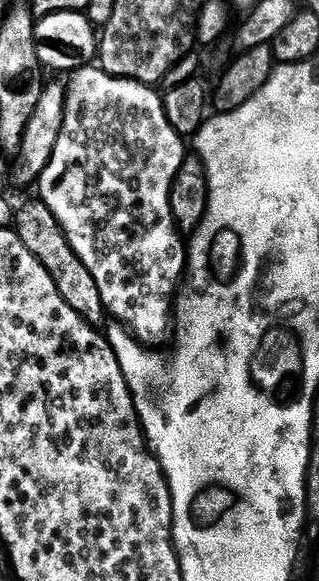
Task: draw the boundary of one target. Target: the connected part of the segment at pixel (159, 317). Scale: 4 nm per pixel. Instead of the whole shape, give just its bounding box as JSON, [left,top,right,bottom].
[37,68,188,344]

